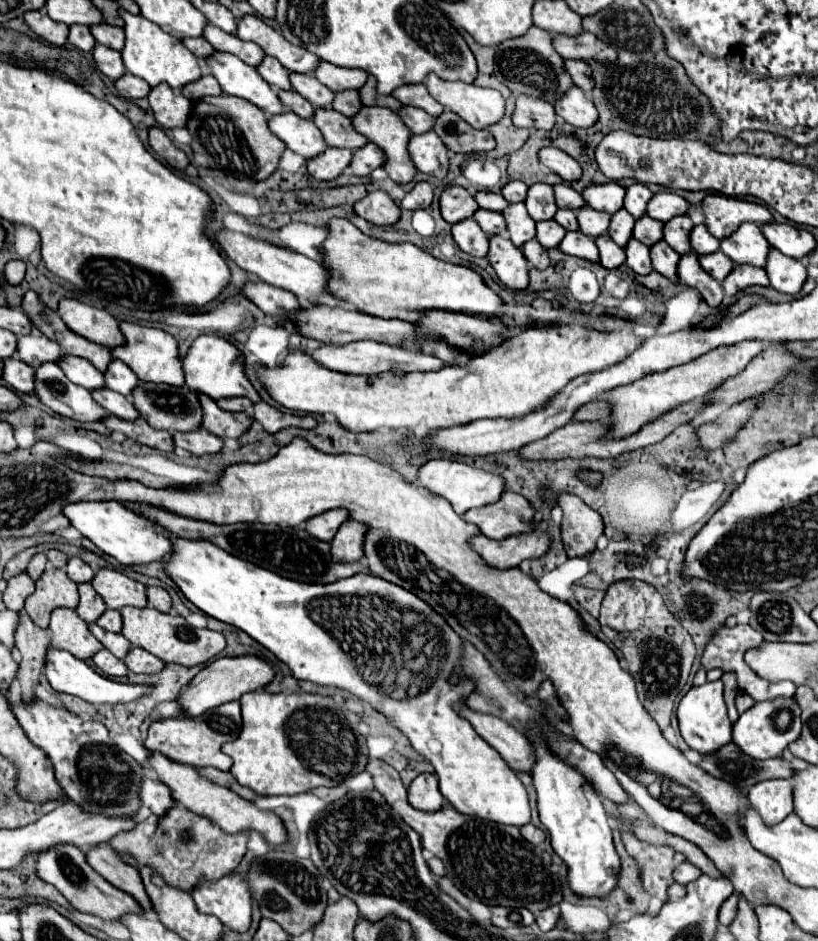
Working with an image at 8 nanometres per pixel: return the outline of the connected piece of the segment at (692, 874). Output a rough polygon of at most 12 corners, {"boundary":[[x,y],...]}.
{"boundary":[[683,861],[673,871],[673,879],[681,885],[697,879],[701,869]]}

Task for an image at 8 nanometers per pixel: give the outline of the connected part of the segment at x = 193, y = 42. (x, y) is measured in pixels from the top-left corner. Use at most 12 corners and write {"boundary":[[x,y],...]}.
{"boundary":[[187,37],[183,45],[197,57],[213,47],[203,37]]}

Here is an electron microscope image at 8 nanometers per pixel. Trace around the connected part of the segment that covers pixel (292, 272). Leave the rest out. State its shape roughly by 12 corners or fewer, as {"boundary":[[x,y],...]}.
{"boundary":[[221,231],[229,259],[269,285],[321,303],[331,271],[255,237]]}

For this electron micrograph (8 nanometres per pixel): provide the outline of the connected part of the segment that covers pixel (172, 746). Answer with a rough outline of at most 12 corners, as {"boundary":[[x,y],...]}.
{"boundary":[[239,701],[175,713],[145,747],[193,767],[231,769],[221,745],[241,733]]}

